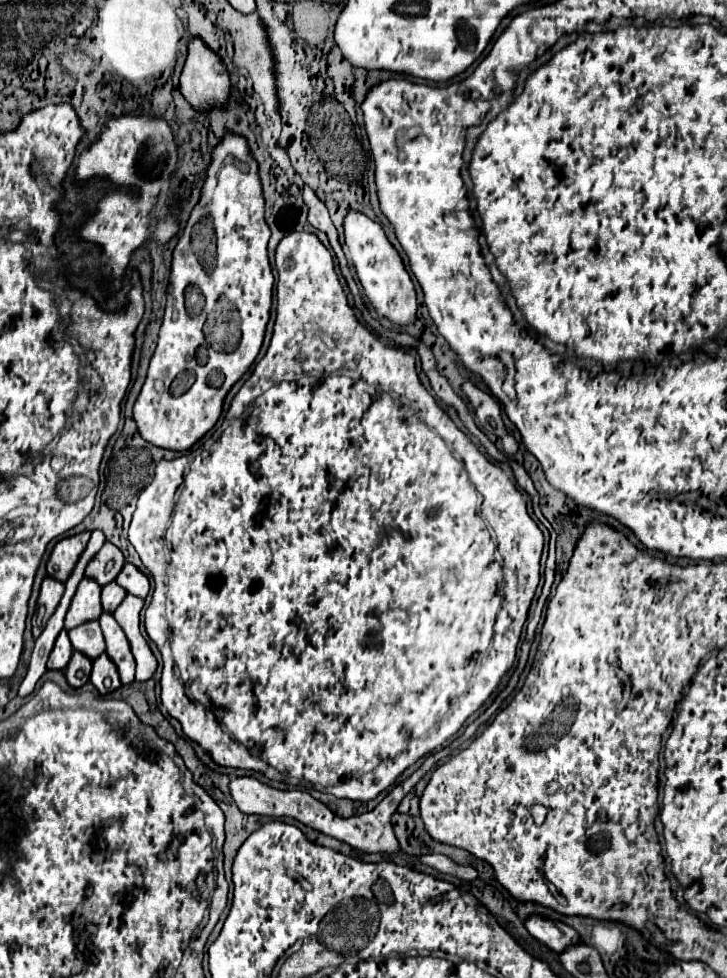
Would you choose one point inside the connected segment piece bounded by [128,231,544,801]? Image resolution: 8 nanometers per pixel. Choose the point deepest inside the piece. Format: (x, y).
(379, 525)

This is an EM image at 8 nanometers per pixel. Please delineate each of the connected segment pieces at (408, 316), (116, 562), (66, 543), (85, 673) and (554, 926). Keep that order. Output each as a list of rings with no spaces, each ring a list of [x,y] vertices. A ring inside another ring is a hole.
[[[350,211],[344,221],[344,237],[346,237],[346,245],[352,255],[358,279],[364,287],[364,293],[370,299],[370,303],[376,307],[378,315],[386,317],[394,325],[414,323],[416,309],[418,309],[416,291],[414,291],[408,271],[404,269],[404,263],[402,263],[398,251],[386,239],[382,227],[378,223],[374,223],[372,219],[368,219],[364,213]]]
[[[106,541],[104,547],[98,551],[98,555],[88,563],[86,577],[98,581],[98,585],[104,587],[106,583],[116,579],[116,575],[120,573],[122,567],[124,567],[122,551],[116,545]]]
[[[84,531],[84,533],[78,533],[74,537],[66,537],[66,539],[58,541],[50,559],[48,559],[48,575],[60,583],[66,581],[70,577],[74,565],[78,563],[82,549],[86,549],[88,539],[90,539],[90,533]],[[54,565],[58,567],[58,571],[54,571]]]
[[[76,651],[76,653],[72,655],[72,659],[70,659],[66,671],[64,671],[68,685],[74,687],[74,689],[82,687],[82,685],[88,681],[88,677],[90,677],[90,669],[92,669],[92,661],[90,661],[88,657],[84,657],[82,653]]]
[[[530,917],[526,919],[528,933],[554,953],[564,953],[570,945],[580,945],[580,935],[558,921],[544,921],[542,917]]]

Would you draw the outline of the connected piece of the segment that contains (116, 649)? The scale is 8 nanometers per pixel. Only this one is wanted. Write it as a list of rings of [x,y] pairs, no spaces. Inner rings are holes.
[[[102,613],[100,629],[102,629],[104,641],[106,641],[106,655],[116,665],[122,685],[130,685],[134,681],[134,657],[130,653],[130,645],[128,645],[128,639],[126,639],[122,627],[118,627],[112,613]]]

